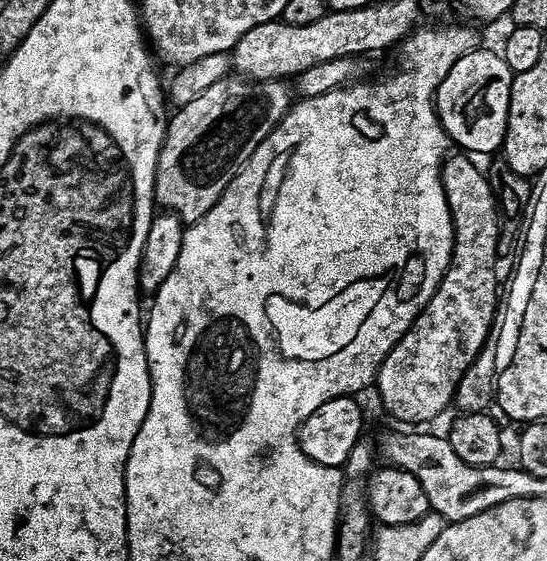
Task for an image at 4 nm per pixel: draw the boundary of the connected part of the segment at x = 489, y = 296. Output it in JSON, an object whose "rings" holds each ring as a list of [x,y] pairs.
{"rings":[[[456,155],[445,158],[442,168],[442,184],[451,209],[451,219],[453,222],[459,222],[459,226],[454,228],[450,266],[425,308],[415,317],[405,336],[390,350],[389,356],[379,365],[376,374],[375,389],[379,392],[384,408],[395,419],[401,421],[398,423],[406,425],[421,424],[435,419],[446,408],[454,392],[456,411],[465,414],[484,413],[483,402],[491,406],[495,396],[495,381],[491,378],[491,358],[480,358],[478,354],[489,335],[497,309],[501,214],[486,173],[481,168],[479,170],[468,155]]]}

